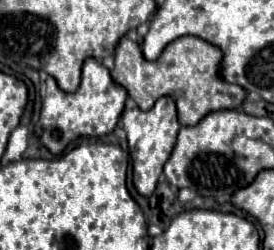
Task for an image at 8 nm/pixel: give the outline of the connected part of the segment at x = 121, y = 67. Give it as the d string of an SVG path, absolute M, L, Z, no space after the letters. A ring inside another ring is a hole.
M121 37L115 47L115 67L111 71L111 77L117 85L125 87L129 97L135 99L141 111L149 111L153 103L161 95L169 95L175 99L178 121L181 126L193 126L199 123L207 113L221 111L221 109L239 109L245 101L245 91L239 85L227 83L219 77L219 65L221 65L221 51L199 39L199 37L183 37L183 57L179 51L177 55L159 57L157 61L145 61L141 55L141 49L135 41L129 37ZM143 65L143 69L141 69ZM183 65L183 69L181 69Z

